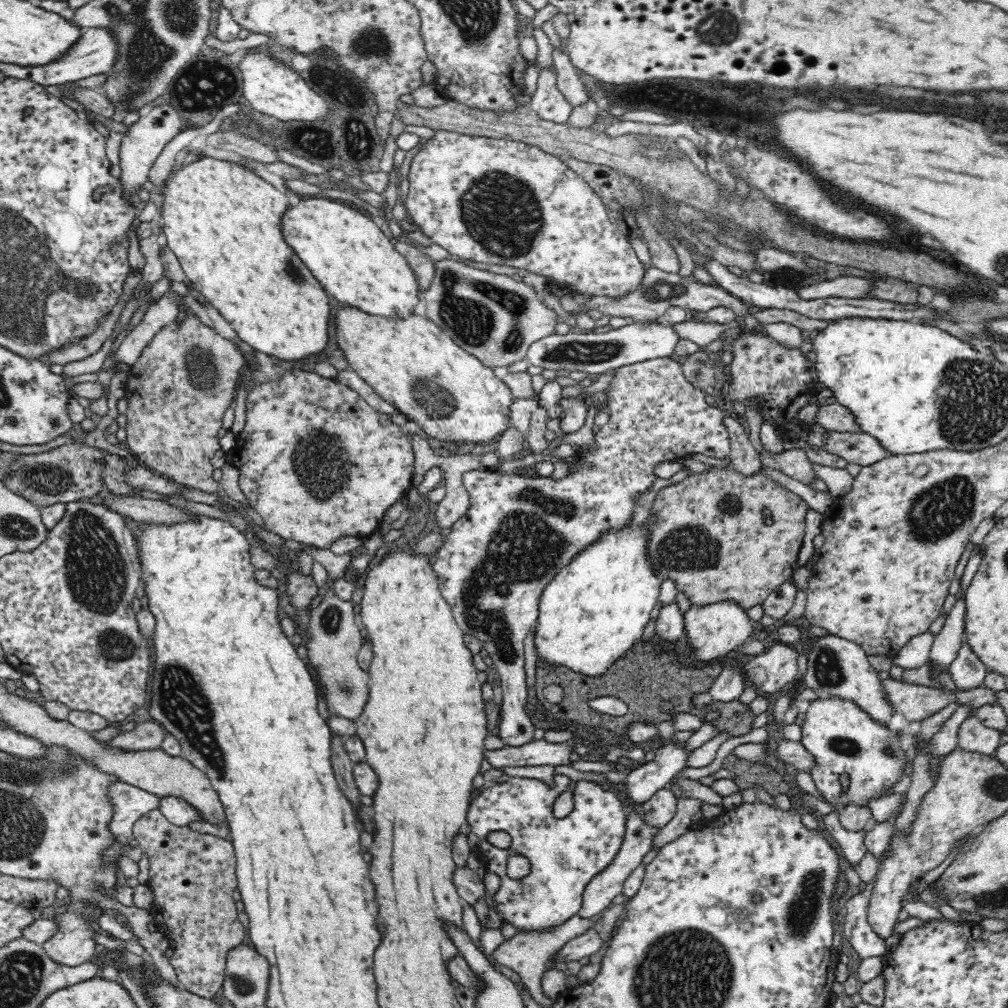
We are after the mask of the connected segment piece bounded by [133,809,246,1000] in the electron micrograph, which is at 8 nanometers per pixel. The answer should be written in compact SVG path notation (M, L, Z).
M158 809L150 810L150 812L146 814L142 814L142 817L138 818L136 822L134 822L133 826L133 835L136 840L138 840L138 844L143 848L144 852L146 852L149 858L149 880L146 884L152 889L154 893L154 904L151 909L151 913L154 917L154 921L158 919L158 916L162 918L162 920L168 920L168 924L172 924L170 920L178 920L180 924L184 922L184 920L192 920L190 924L192 926L158 926L158 931L167 937L170 944L174 948L173 954L169 957L170 964L174 967L176 971L176 975L178 976L178 981L180 982L181 988L186 989L186 991L190 991L192 994L196 994L199 997L217 1000L219 999L221 986L223 984L225 978L225 965L226 965L226 954L228 954L228 950L234 949L236 946L242 945L244 942L244 938L246 938L246 932L244 932L244 926L238 922L238 910L236 908L236 900L234 900L234 890L237 889L237 860L235 856L235 850L233 844L230 841L230 838L222 838L210 834L201 834L200 832L195 832L190 829L188 826L176 826L172 824L162 812Z

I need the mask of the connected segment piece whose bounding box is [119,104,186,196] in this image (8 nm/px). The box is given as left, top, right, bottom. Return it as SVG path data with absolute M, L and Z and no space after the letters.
M164 104L152 108L146 116L129 126L127 134L123 135L120 148L120 168L122 176L120 178L126 196L130 192L138 192L140 186L148 180L148 170L154 165L154 160L160 156L163 148L180 133L186 125L182 122L180 115L176 113L174 107Z

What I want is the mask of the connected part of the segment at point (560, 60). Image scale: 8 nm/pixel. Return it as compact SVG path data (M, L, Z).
M552 46L553 64L557 71L558 91L574 107L588 102L589 97L584 92L584 85L580 81L577 68L572 64L566 51L560 47Z

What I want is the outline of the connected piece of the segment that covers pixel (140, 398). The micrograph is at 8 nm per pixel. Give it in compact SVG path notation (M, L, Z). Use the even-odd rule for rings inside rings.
M194 312L186 313L186 316L182 321L177 320L178 317L174 322L166 324L164 328L158 330L158 332L152 336L152 340L142 348L142 354L138 356L138 360L127 367L126 373L128 380L126 380L125 384L125 390L127 392L125 398L128 401L128 408L125 413L127 416L125 429L128 435L123 446L135 457L138 463L144 465L146 468L172 479L178 485L184 485L185 487L190 487L194 490L200 490L206 494L214 494L217 496L217 493L220 492L222 486L220 482L216 482L214 477L212 477L214 468L211 461L218 452L221 452L220 438L218 438L217 435L222 428L224 412L231 406L234 406L234 400L238 390L238 378L240 378L240 372L242 372L242 368L245 366L245 359L244 355L236 350L234 344L230 340L224 339L220 334L214 331L214 328L205 325Z

